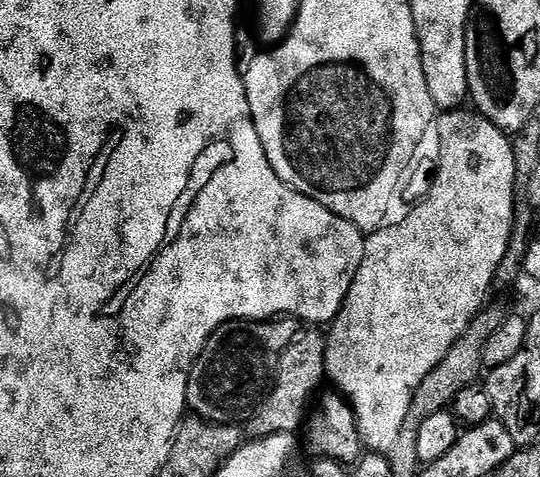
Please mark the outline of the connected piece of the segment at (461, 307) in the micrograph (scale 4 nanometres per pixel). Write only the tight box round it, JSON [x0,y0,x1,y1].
[326,109,518,453]

